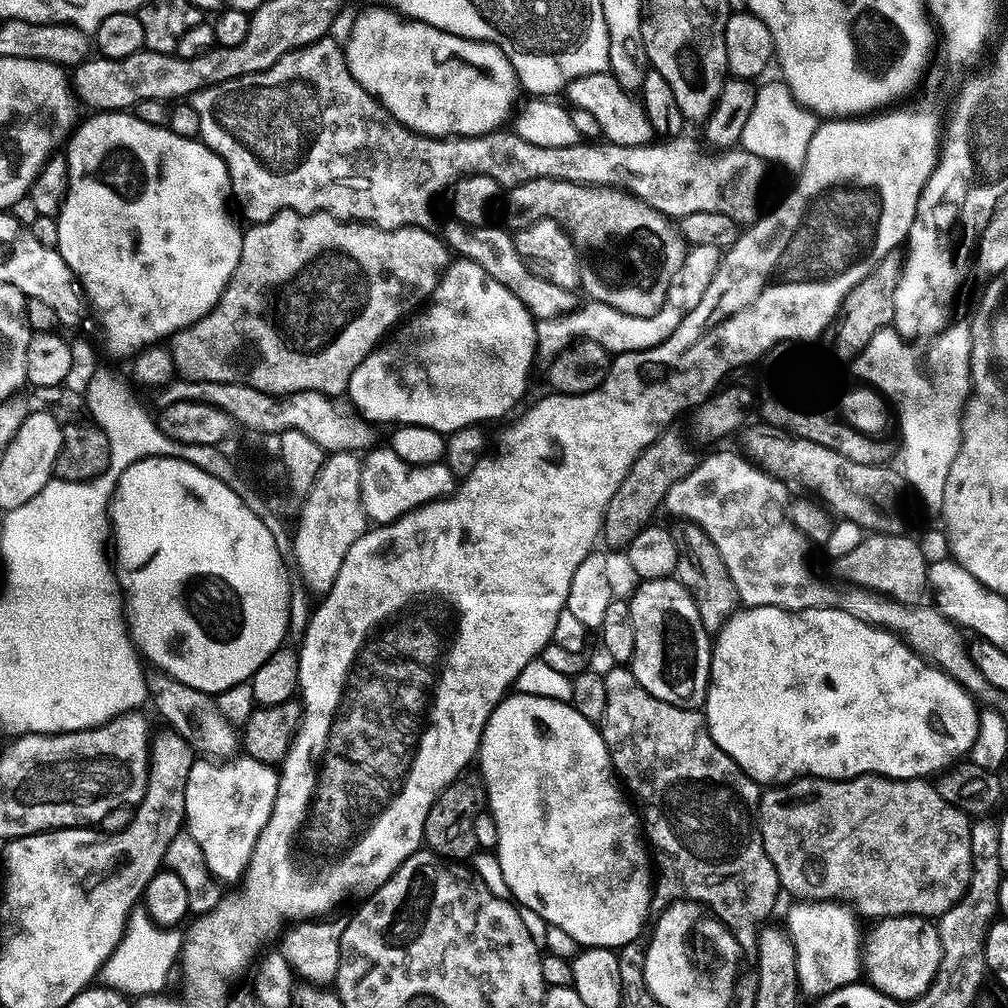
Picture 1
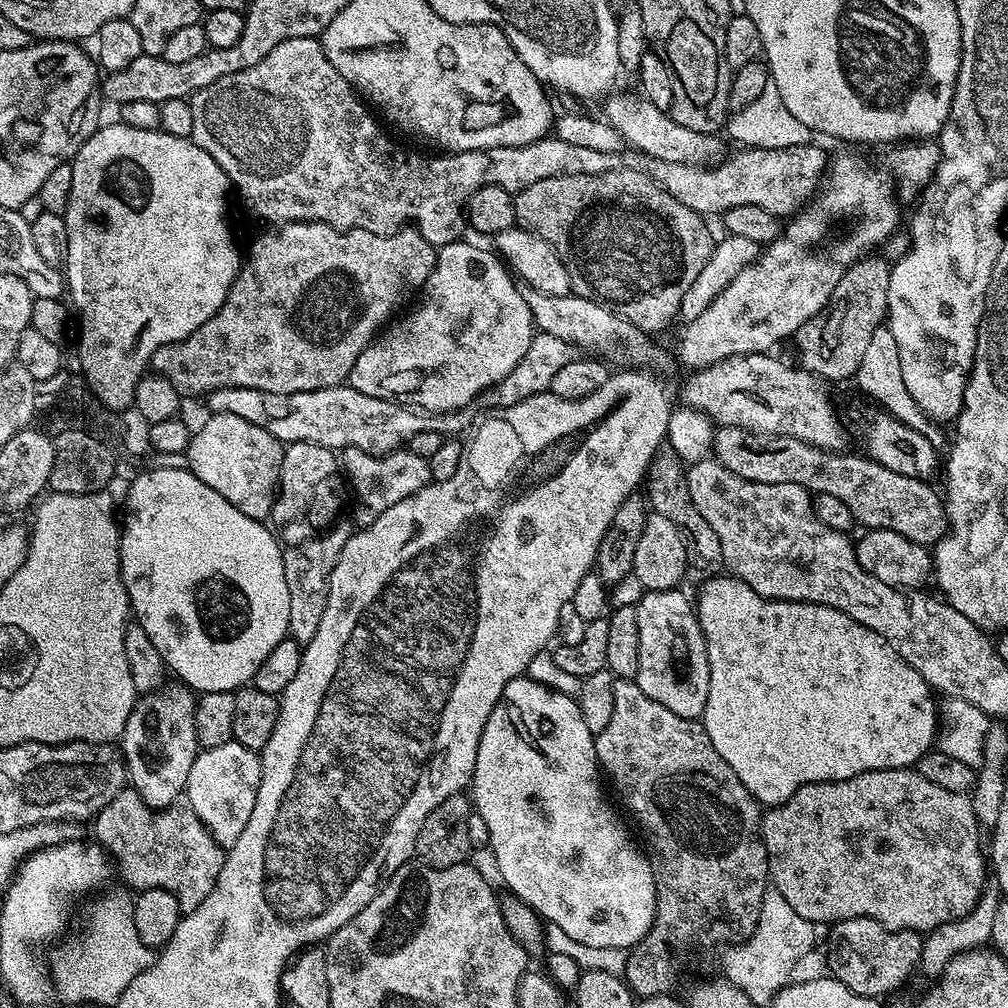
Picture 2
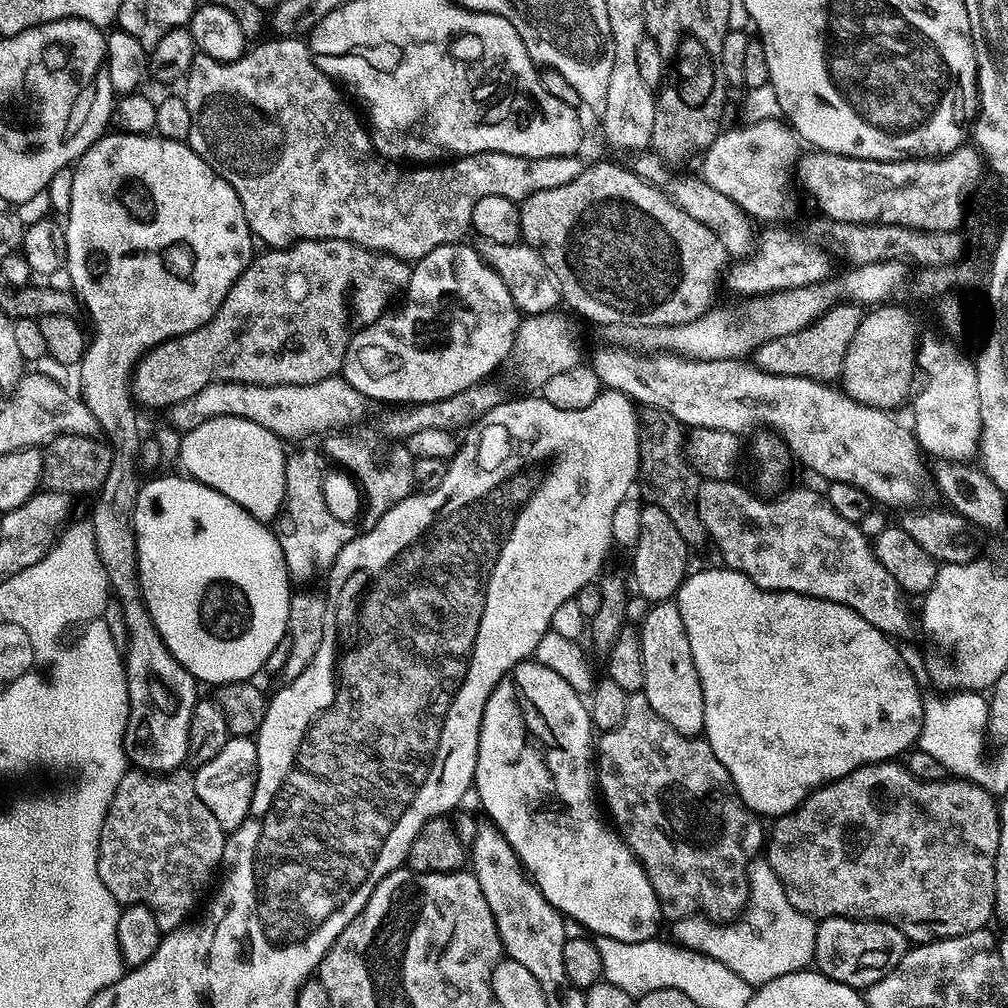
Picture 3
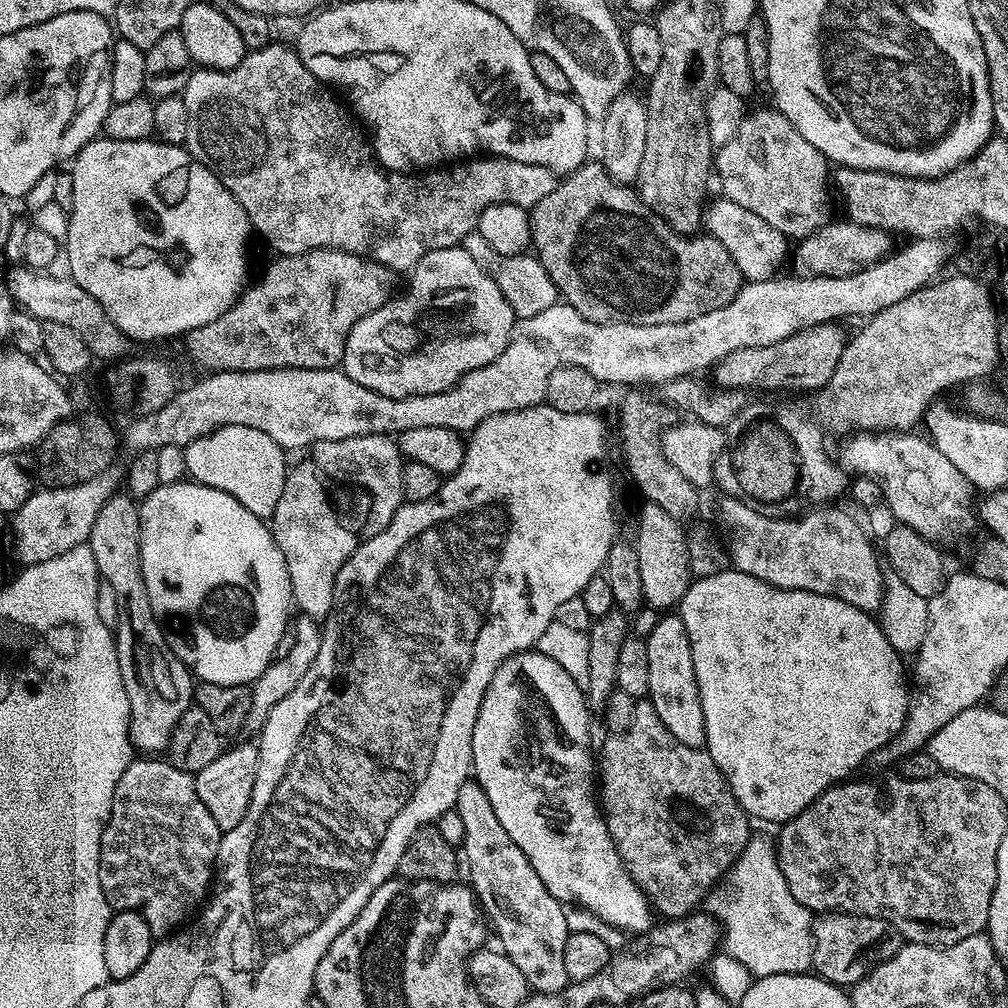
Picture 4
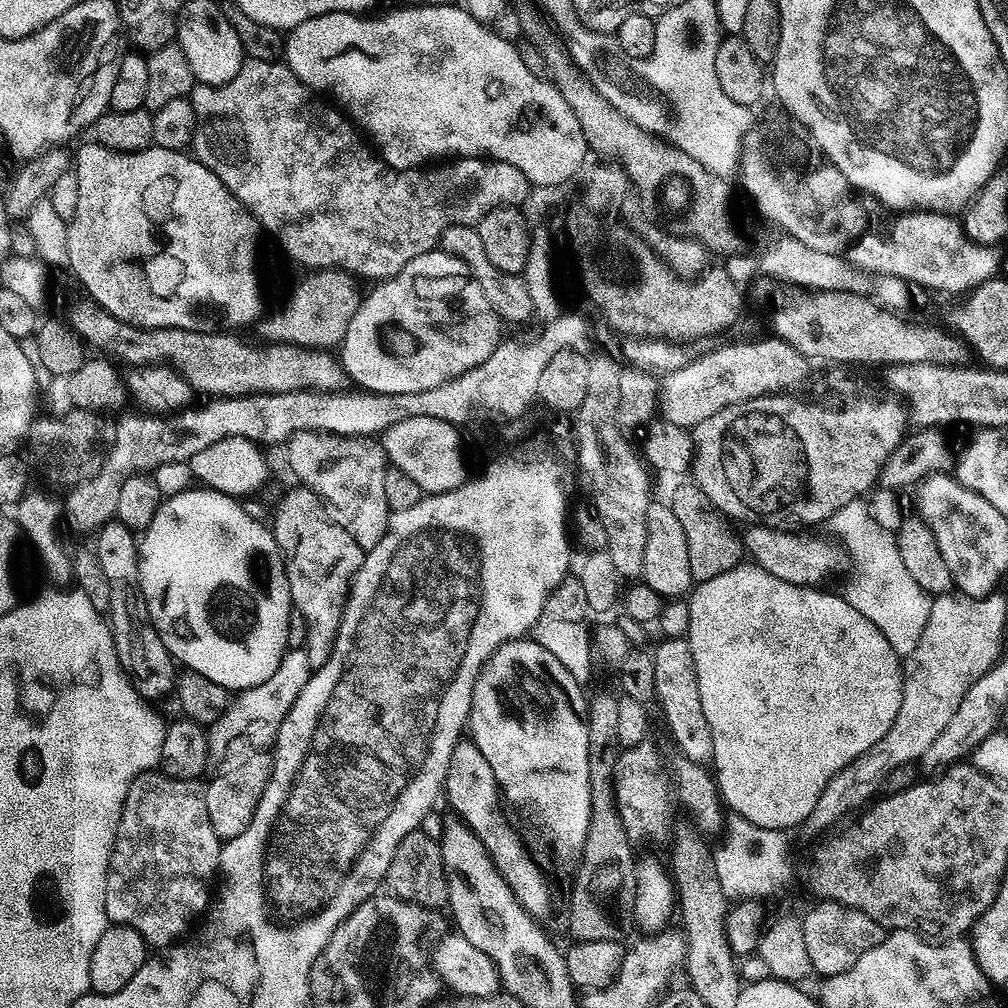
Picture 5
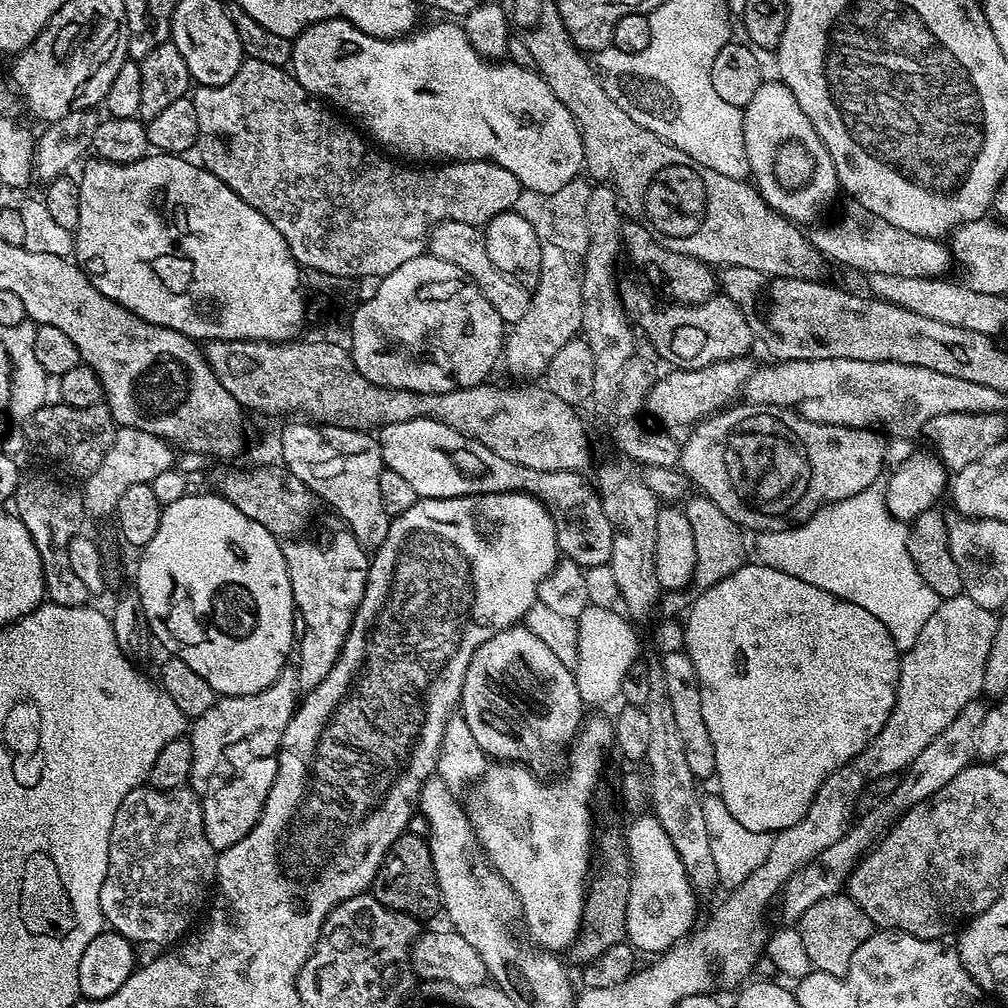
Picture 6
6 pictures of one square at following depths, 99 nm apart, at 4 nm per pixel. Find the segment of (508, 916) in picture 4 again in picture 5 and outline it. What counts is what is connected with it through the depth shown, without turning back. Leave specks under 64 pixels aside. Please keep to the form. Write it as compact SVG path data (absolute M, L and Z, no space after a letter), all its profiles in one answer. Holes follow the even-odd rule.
M461 738L456 743L456 749L450 758L450 766L446 770L443 795L446 800L448 796L449 806L456 811L453 813L478 837L480 845L484 847L516 901L523 906L529 916L540 918L548 908L548 884L544 881L539 866L532 861L531 854L524 849L519 834L508 825L507 818L500 813L502 797L500 788L496 785L494 772L490 770L486 758L482 758L482 750L478 750L478 746L472 743L471 739Z

